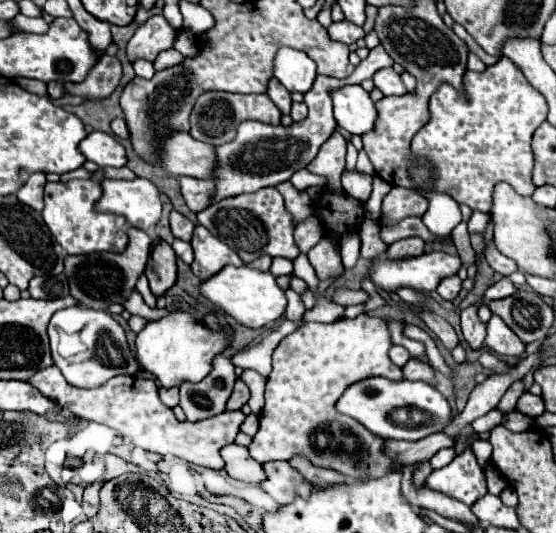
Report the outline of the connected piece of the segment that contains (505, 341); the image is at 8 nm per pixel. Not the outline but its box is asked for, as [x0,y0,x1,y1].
[484,315,526,357]

